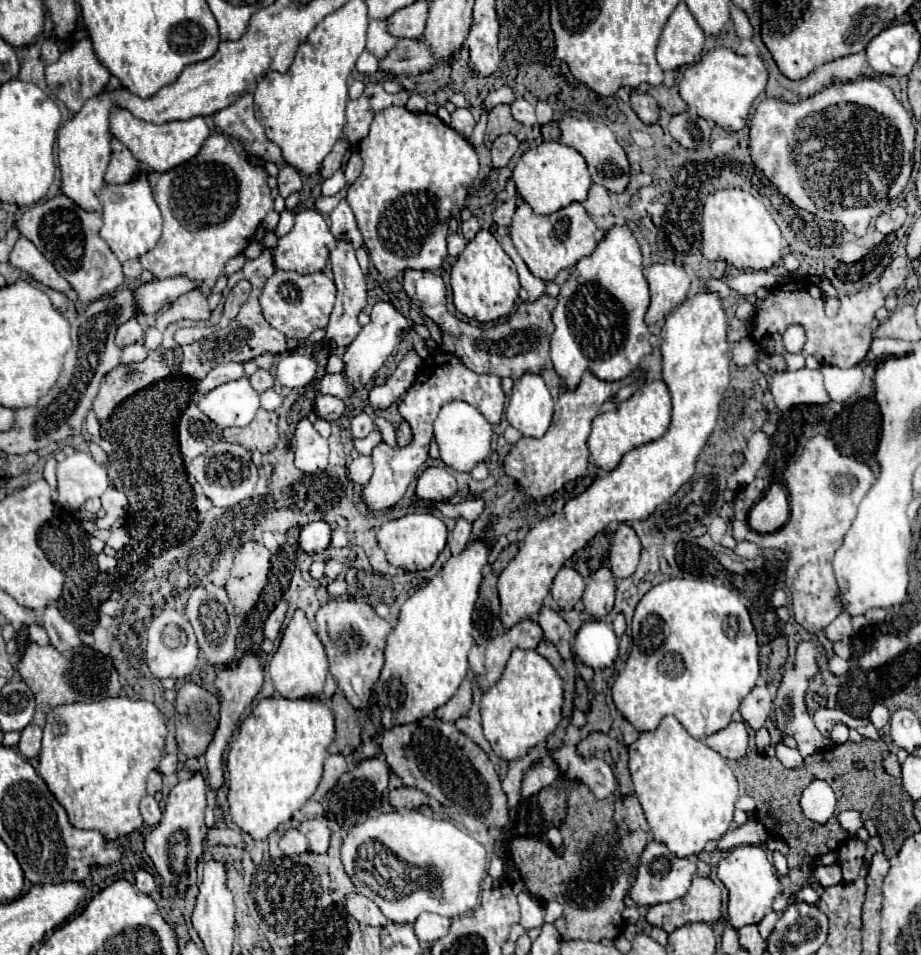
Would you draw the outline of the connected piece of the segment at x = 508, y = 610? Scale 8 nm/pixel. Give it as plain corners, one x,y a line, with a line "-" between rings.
712,291
686,299
666,317
662,327
662,375
672,395
672,423
668,431
660,439
628,451
614,471
598,477
584,493
566,501
562,513
542,519
526,533
520,551
498,577
498,595
502,603
500,619
504,629
536,617
564,561
582,549
610,521
624,523
646,519
694,475
696,457
716,427
718,403
730,379
726,331
728,321
722,299

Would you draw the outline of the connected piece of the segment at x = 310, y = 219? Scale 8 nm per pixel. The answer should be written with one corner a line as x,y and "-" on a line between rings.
300,211
296,217
294,229
278,239
278,247
274,249
276,269
296,271
296,273
322,273
326,269
326,261
330,251
336,247
336,239
324,221
320,211

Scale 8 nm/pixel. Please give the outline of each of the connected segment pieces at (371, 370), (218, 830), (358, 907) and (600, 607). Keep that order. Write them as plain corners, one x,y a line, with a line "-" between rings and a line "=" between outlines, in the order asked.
378,301
372,307
370,323
366,327
362,327
358,337
348,345
348,349
344,353
344,361
346,361
344,375
350,379
354,389
362,389
374,377
374,373
384,365
386,357
394,351
394,345
400,343
402,327
408,327
408,319
390,301
=
218,825
218,827
212,827
208,833
206,833
206,843
208,845
232,845
232,847
246,847
246,843
242,841
242,835
238,831
232,831
224,825
=
354,893
348,895
344,901
348,913
358,919
360,925
372,925
372,927
384,927
388,923
388,919
382,915
382,911
376,907
376,903
372,903
368,897
=
600,567
586,579
586,591
582,595
584,611
594,619
606,617
614,607
616,579
608,567

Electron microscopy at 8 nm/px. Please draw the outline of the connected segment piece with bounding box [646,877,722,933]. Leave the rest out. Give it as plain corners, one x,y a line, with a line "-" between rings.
694,877
692,887
684,897
672,903
660,903
650,907
646,913
646,921
654,927
664,929
666,933
672,933
686,923
718,921
720,905
722,901
718,885
708,877

